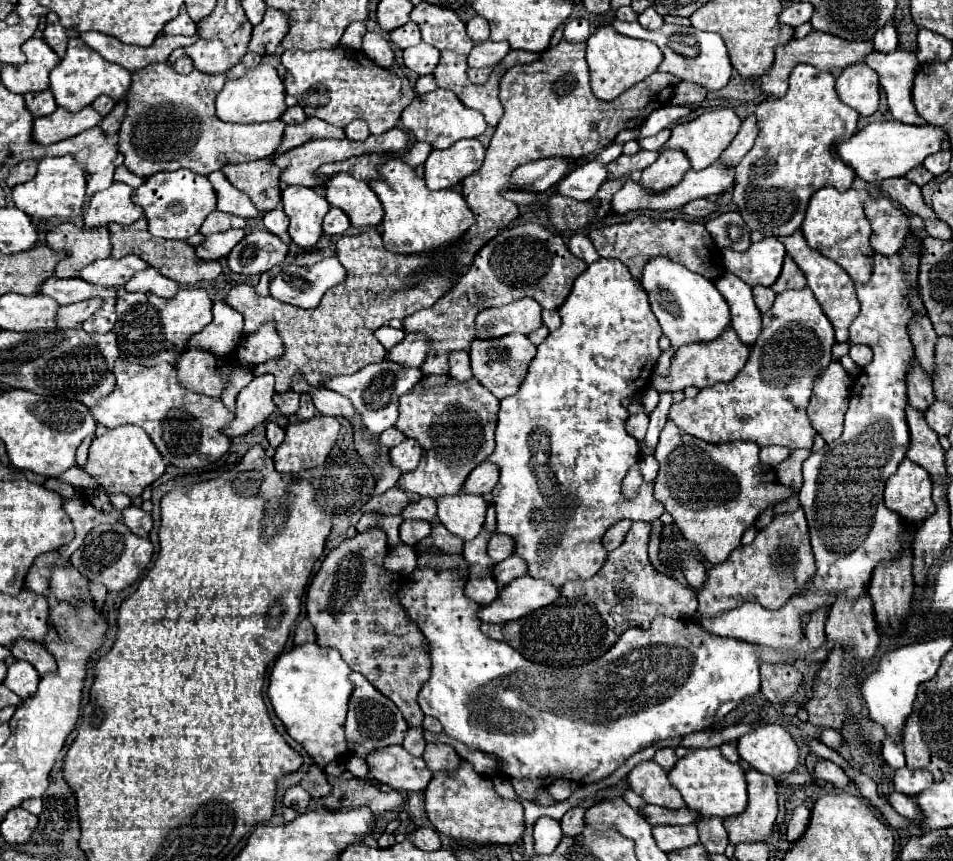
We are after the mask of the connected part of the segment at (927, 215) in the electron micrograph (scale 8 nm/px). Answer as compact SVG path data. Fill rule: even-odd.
M897 177L897 179L885 179L879 183L879 191L883 195L887 195L889 199L893 199L895 203L903 205L905 209L909 209L911 213L919 215L921 219L933 219L933 213L931 213L931 207L927 207L923 203L923 197L921 197L921 189L907 181L905 177Z

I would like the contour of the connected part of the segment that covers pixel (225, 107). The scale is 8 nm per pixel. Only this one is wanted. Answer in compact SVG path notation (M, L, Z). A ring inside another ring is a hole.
M259 63L257 67L245 71L239 79L227 79L225 87L219 91L215 99L215 111L221 121L227 123L259 123L259 121L275 121L287 109L285 105L285 87L279 79L275 67L271 63Z

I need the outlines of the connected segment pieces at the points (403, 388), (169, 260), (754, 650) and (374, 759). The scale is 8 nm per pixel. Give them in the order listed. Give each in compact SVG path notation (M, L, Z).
M389 359L381 361L381 363L371 363L361 367L357 373L353 375L343 375L343 377L331 377L327 379L325 387L345 395L351 399L353 407L357 409L359 417L361 417L361 425L371 433L371 435L381 435L381 431L385 431L387 427L395 425L397 421L397 403L399 403L399 395L409 393L419 379L423 377L419 367L407 367L401 363L393 363Z
M141 217L131 225L121 225L121 223L109 223L107 229L111 233L111 243L113 243L113 257L125 257L125 255L139 255L145 263L151 267L159 269L165 277L177 281L177 283L187 283L195 285L201 281L211 281L221 273L221 259L199 259L195 253L195 247L189 245L187 241L169 241L169 239L159 239L153 237L147 229L147 219Z
M417 567L413 571L413 583L411 587L403 585L403 591L399 591L399 599L403 599L403 607L407 607L407 615L411 615L411 619L415 619L415 623L419 625L419 629L423 631L423 635L429 641L429 653L431 653L431 679L427 681L427 685L421 687L419 691L419 705L423 709L425 715L435 717L437 721L441 721L443 725L443 733L455 741L465 743L469 749L479 749L485 753L495 753L499 759L503 759L505 763L505 775L511 779L511 785L515 789L515 793L521 799L533 801L533 793L537 793L539 789L543 789L545 785L549 785L555 779L569 779L577 785L587 785L587 783L601 783L607 777L611 777L631 755L635 755L639 749L645 749L657 741L675 737L675 735L689 735L695 731L703 731L707 727L711 727L713 723L721 721L727 713L731 713L733 709L739 707L739 703L743 699L755 697L759 695L759 683L761 683L761 663L785 663L789 657L793 659L803 659L807 663L823 663L827 659L827 655L833 651L835 641L827 639L819 649L809 649L809 641L805 637L801 637L801 641L791 647L791 649L771 649L771 647L763 647L763 645L755 645L755 643L747 643L747 641L739 641L739 639L729 639L729 637L717 637L711 635L703 629L699 629L699 625L691 619L671 619L671 617L657 617L651 625L651 629L639 629L639 627L631 627L627 629L619 641L615 643L615 647L611 647L611 651L607 651L603 657L581 665L581 667L545 667L545 665L537 665L527 661L519 651L515 651L511 645L503 643L503 641L495 641L487 635L483 635L479 631L479 605L471 603L465 595L463 595L463 583L455 583L455 575L447 575L447 571L443 571L443 575L435 575L435 571L423 571L423 567Z
M401 745L373 751L367 757L371 779L397 791L425 791L433 773L421 757L413 757Z

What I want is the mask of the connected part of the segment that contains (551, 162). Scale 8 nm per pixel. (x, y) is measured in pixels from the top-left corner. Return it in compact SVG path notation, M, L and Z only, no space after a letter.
M551 157L551 159L541 159L541 161L531 161L527 165L521 165L513 173L513 187L523 189L523 191L547 191L551 185L555 185L567 169L571 169L573 163L561 159L561 157Z

